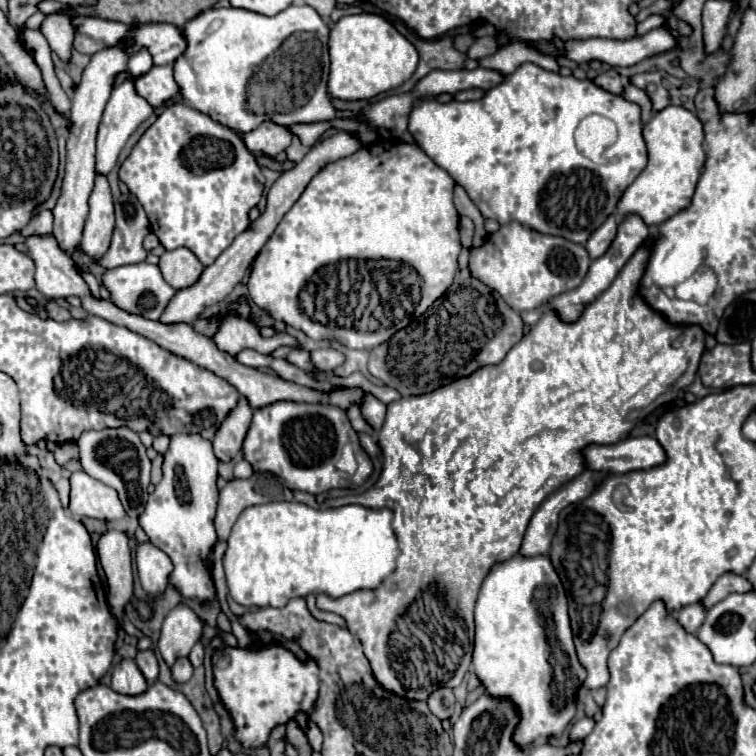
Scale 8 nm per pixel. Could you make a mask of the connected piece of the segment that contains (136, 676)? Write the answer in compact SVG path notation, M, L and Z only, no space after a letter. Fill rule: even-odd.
M123 659L113 669L111 689L121 695L141 695L147 689L147 681L133 659Z

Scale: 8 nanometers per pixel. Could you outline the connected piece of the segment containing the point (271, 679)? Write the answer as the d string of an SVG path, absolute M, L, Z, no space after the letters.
M279 645L261 647L261 649L239 649L227 647L213 657L215 687L231 711L237 737L245 747L265 745L269 731L277 723L287 723L299 711L311 713L313 701L317 699L319 689L319 669L313 659L307 663L297 661L297 657L285 651Z

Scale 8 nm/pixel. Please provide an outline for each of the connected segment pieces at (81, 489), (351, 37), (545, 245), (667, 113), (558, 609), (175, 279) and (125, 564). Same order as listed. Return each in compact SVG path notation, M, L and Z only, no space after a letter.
M77 471L71 475L71 501L69 501L69 509L73 515L79 517L93 517L105 523L113 523L125 517L125 509L117 497L117 491L93 477L89 477L85 471Z
M361 13L341 17L329 35L329 83L331 97L341 101L361 101L377 97L403 85L417 67L417 49L381 15Z
M521 223L503 225L497 233L489 235L487 243L479 249L471 249L469 267L473 277L481 277L485 285L497 289L505 297L507 305L517 311L531 311L541 307L547 299L575 289L587 269L591 259L583 245L577 245L565 237L553 237L529 229Z
M671 105L653 115L653 119L643 127L643 137L649 151L649 163L629 185L629 189L625 189L621 201L617 203L617 215L625 217L629 213L637 213L647 225L659 225L691 203L705 167L703 125L695 113L685 107Z
M517 553L511 559L493 565L481 585L475 605L473 669L483 681L487 693L493 693L493 697L513 697L513 703L521 713L521 725L517 725L513 741L517 741L517 745L523 749L529 749L539 737L561 735L567 723L573 719L575 693L585 679L585 669L579 665L575 655L567 615L567 595L549 555L523 557Z
M175 249L175 251L165 251L161 255L159 269L165 281L179 291L197 283L205 267L201 265L201 261L197 261L197 257L189 249Z
M107 529L97 541L97 555L109 585L109 609L121 621L123 607L133 595L133 559L127 533Z

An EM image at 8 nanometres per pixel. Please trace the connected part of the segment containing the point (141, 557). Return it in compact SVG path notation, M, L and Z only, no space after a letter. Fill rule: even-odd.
M139 543L135 561L143 589L155 597L163 597L165 589L169 587L169 575L173 571L171 559L155 545Z

